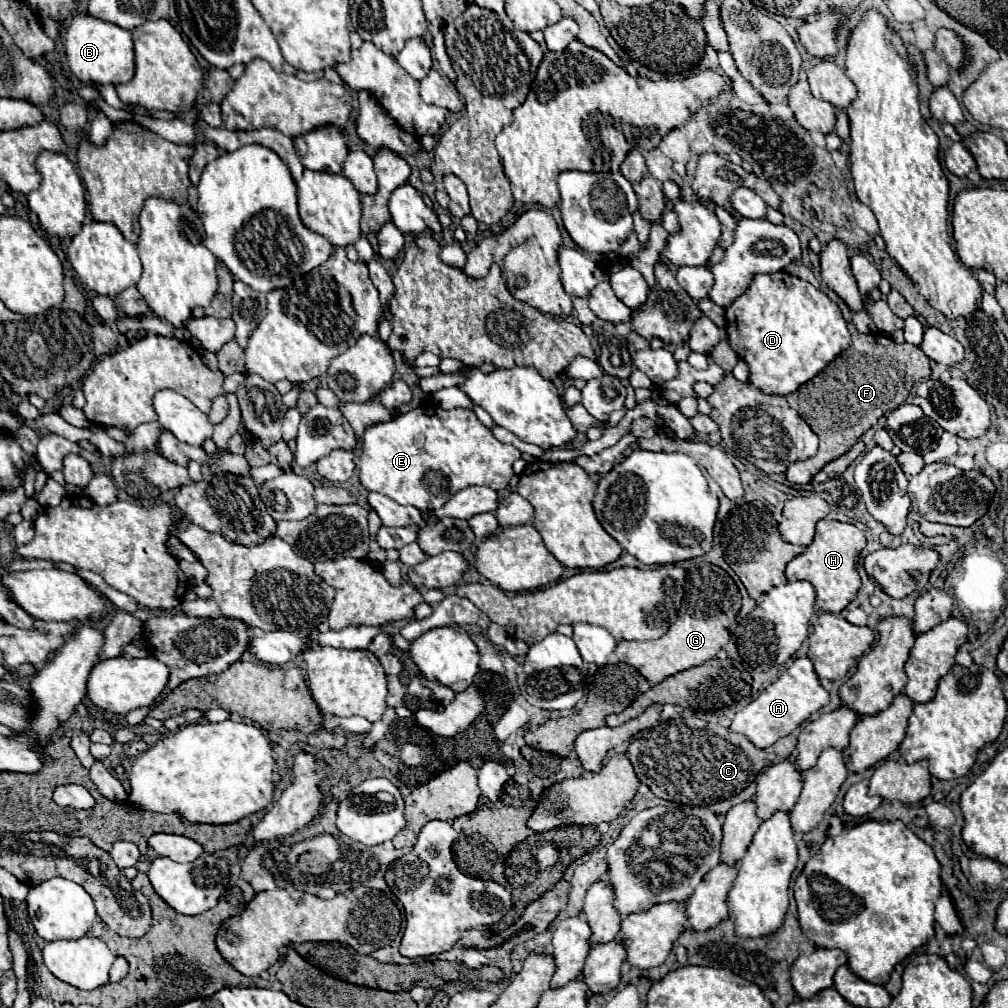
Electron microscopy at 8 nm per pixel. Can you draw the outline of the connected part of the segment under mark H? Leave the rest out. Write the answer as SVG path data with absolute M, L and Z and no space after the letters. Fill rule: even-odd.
M819 520L817 522L817 534L815 540L807 546L807 550L799 556L795 556L787 564L787 580L807 580L813 584L817 592L815 606L823 612L839 614L855 596L861 586L859 574L855 570L855 562L859 558L859 552L865 548L865 534L855 524L843 524L837 520Z

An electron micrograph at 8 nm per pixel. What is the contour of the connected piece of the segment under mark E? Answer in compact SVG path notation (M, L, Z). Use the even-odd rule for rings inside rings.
M425 404L419 406L407 414L401 414L389 422L373 424L363 434L361 444L361 468L359 478L361 484L369 492L379 492L383 496L393 498L399 504L411 504L419 508L421 512L441 508L455 492L467 488L467 486L487 486L493 490L507 488L513 470L511 464L521 458L521 452L511 444L501 444L489 428L485 428L473 410L467 408L453 408L443 410L437 404Z

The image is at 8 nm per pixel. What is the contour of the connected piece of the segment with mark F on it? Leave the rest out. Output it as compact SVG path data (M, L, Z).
M851 322L851 346L841 352L825 370L787 396L787 402L819 436L819 450L809 460L789 464L785 476L791 484L807 484L827 462L843 456L881 416L901 406L913 384L931 376L929 358L913 344L897 344L889 336L863 334Z

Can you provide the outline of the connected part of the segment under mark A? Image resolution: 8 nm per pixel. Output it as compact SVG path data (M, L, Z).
M807 656L795 658L777 682L769 684L753 702L749 702L743 710L735 714L731 730L747 736L757 748L767 748L775 744L779 738L791 734L799 724L803 724L825 704L829 704L829 692L819 684L811 660Z

